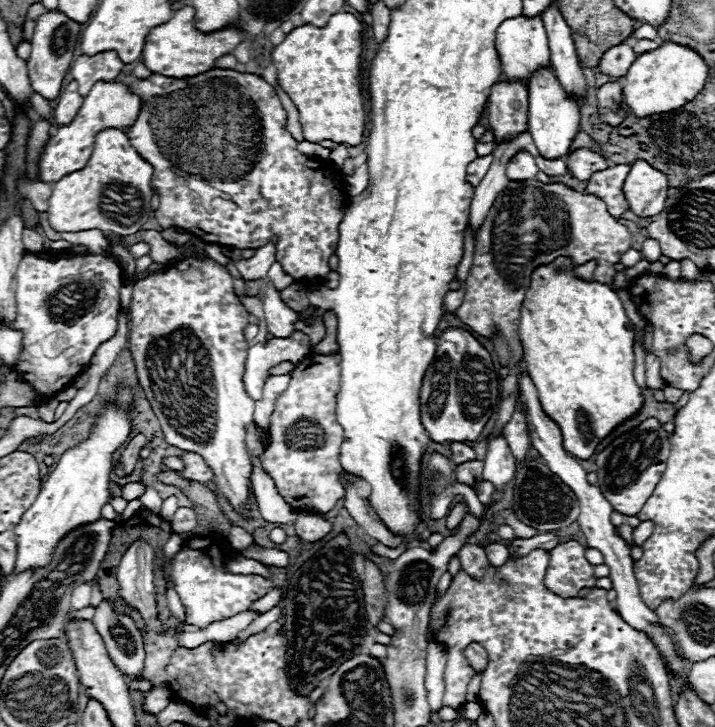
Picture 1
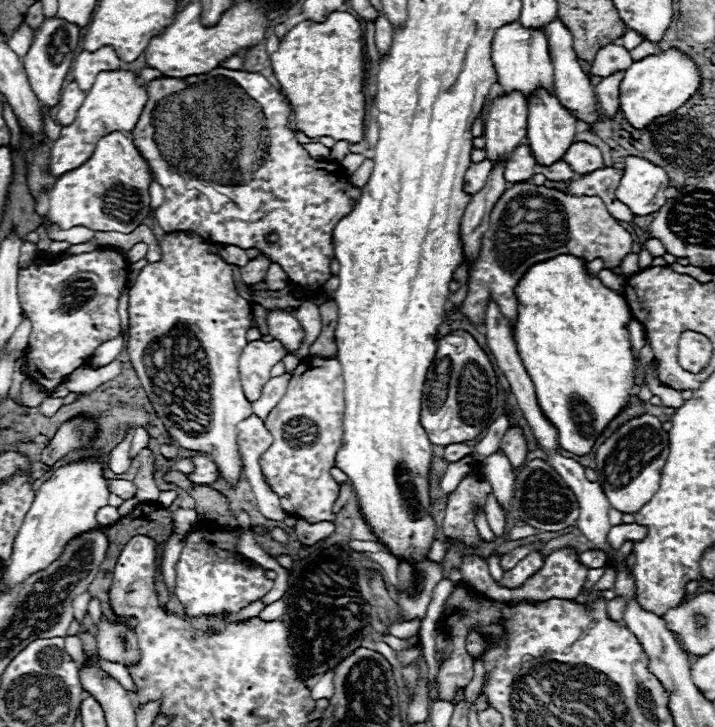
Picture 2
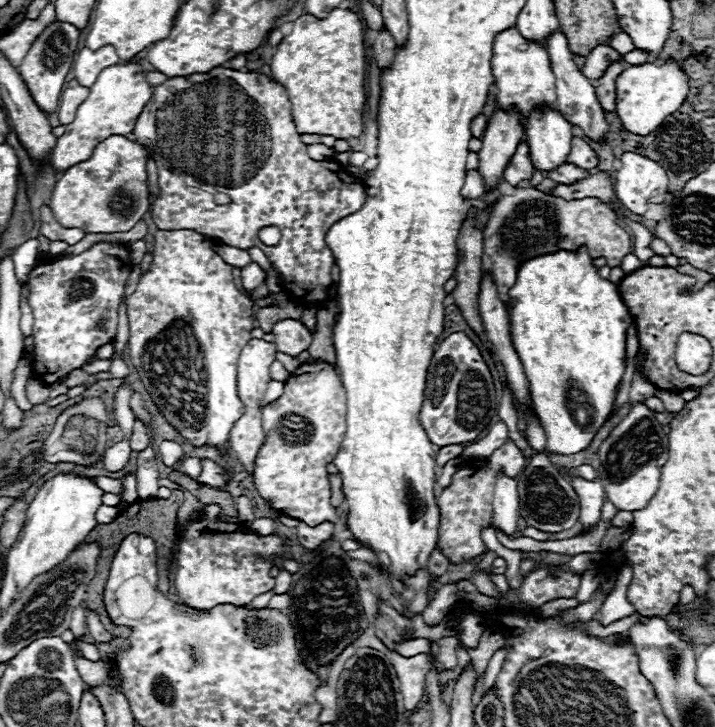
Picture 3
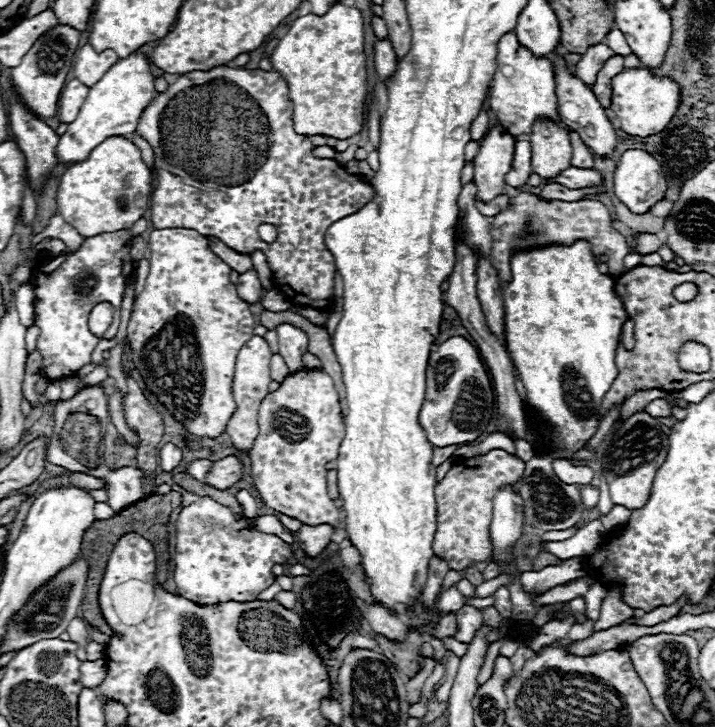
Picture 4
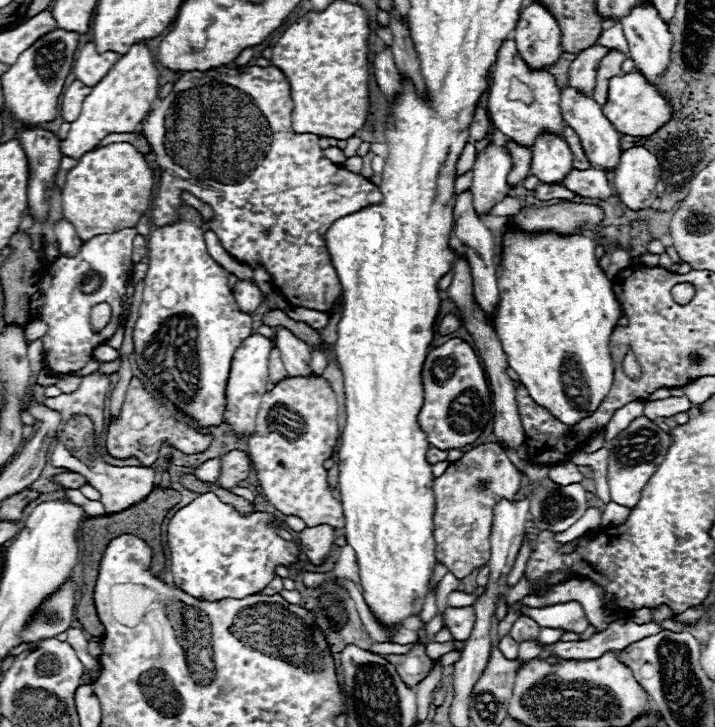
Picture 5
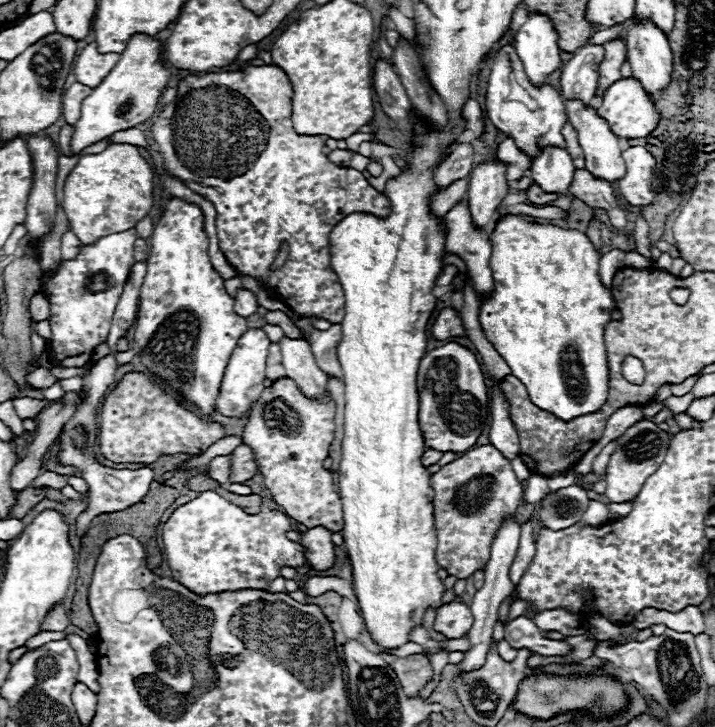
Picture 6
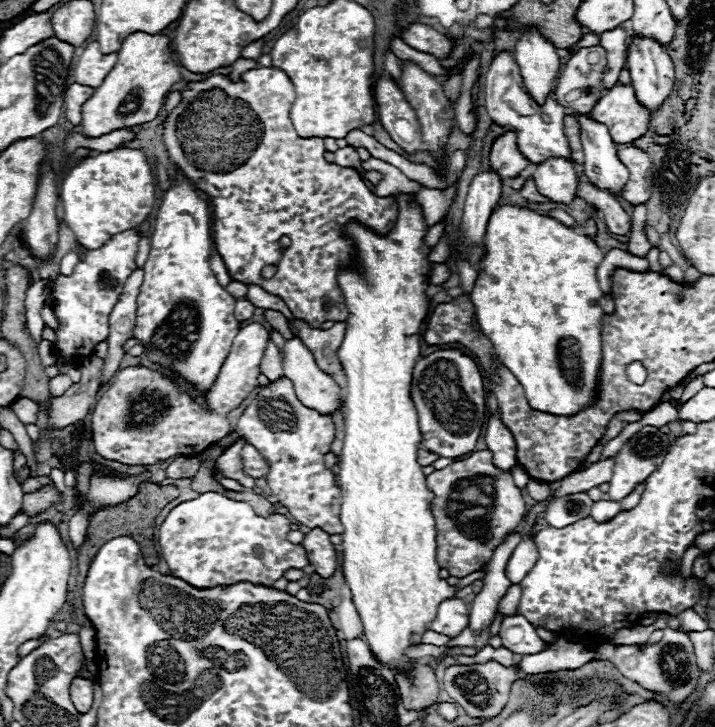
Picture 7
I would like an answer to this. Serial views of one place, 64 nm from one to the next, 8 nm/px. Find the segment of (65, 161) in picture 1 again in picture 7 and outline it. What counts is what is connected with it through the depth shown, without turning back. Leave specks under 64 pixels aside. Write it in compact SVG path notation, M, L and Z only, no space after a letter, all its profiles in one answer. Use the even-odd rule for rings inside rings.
M146 32L130 34L118 50L118 64L82 106L82 134L86 138L100 138L112 130L154 120L164 104L166 94L178 80L178 64L172 58L170 40L166 36Z

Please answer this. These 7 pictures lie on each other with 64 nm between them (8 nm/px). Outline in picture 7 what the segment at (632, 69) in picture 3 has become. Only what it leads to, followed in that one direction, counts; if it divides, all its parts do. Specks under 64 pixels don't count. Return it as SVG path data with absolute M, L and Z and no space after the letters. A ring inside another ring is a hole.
M616 84L592 108L590 116L610 128L616 144L628 144L650 128L650 110L636 98L632 84Z

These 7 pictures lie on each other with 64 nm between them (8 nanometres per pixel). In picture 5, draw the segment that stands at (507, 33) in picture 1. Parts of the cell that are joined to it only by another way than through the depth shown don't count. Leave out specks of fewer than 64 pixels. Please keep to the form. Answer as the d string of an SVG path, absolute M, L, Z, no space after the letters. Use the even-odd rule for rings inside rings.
M504 40L498 56L496 56L496 64L492 70L492 82L490 82L490 96L488 96L488 114L494 122L494 126L506 134L508 138L512 138L518 144L524 144L528 148L532 148L536 136L540 132L562 132L562 128L566 128L566 122L560 116L560 88L556 86L554 76L548 70L532 70L524 58L520 56L516 42L514 40ZM514 84L522 86L524 92L528 92L532 96L532 102L524 102L520 98L510 98L508 92L514 88Z

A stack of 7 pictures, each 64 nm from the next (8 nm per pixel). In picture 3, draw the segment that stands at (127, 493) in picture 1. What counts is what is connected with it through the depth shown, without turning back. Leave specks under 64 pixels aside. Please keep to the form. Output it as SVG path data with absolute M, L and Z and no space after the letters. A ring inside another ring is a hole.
M98 476L98 478L96 478L96 484L98 484L104 492L112 492L112 494L122 494L122 492L124 492L122 482L120 482L120 480L116 480L116 478Z

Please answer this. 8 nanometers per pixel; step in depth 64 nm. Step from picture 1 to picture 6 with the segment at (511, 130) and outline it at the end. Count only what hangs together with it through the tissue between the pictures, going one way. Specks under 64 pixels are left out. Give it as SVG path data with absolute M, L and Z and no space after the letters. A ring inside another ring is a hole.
M496 156L488 162L480 162L470 172L470 186L468 186L468 200L470 200L470 214L474 216L474 224L484 228L492 214L498 210L500 202L508 194L508 180L506 180L506 164L500 162Z

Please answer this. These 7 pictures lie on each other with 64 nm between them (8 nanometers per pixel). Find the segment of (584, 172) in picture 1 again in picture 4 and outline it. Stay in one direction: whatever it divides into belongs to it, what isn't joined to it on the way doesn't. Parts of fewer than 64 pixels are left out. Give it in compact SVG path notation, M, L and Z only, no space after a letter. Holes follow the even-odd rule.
M570 132L570 144L572 144L572 158L570 164L576 168L594 168L594 158L588 146L582 142L582 138L576 132Z

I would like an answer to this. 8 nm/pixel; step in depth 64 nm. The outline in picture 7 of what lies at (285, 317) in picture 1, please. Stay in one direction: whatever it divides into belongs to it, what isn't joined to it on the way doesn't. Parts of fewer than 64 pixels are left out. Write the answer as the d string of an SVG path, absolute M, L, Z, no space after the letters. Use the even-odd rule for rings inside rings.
M300 338L286 340L284 344L284 376L294 382L296 396L318 412L334 412L340 398L344 400L344 390L322 372Z

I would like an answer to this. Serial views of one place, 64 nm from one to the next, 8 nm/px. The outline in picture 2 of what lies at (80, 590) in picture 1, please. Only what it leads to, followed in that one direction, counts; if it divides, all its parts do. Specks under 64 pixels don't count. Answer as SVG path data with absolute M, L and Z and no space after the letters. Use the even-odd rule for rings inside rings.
M82 592L80 596L74 598L74 616L78 620L84 620L86 610L88 610L88 602L90 602L90 594L88 592Z

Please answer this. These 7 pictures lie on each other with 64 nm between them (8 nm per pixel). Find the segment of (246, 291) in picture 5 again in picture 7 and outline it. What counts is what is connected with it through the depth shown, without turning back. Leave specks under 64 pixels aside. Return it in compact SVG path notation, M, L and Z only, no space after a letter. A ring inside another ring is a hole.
M242 298L242 300L236 300L236 310L234 310L234 316L238 316L238 320L248 320L252 318L252 312L254 312L254 304L248 300L248 298Z

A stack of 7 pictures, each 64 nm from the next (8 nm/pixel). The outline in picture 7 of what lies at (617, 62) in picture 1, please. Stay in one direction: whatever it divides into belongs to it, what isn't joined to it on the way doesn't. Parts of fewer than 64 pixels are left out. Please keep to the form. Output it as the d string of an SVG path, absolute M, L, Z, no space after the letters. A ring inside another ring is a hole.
M602 46L580 48L562 66L554 90L554 98L570 110L590 112L596 102L608 92L602 84L606 66L606 50Z

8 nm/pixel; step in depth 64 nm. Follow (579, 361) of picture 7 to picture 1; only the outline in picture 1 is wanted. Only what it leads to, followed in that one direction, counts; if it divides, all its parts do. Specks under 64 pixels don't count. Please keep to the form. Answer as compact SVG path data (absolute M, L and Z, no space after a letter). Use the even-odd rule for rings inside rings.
M562 258L550 266L534 270L532 284L520 312L520 336L528 374L538 390L540 404L560 426L564 448L578 460L588 460L606 436L640 412L644 394L634 380L634 332L624 306L616 292L606 284L574 278L574 266L570 260Z

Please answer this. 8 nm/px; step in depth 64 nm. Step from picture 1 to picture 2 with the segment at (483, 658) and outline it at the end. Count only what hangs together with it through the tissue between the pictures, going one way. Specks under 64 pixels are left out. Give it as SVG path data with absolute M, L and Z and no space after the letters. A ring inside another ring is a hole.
M470 632L466 650L468 650L468 654L472 658L482 658L482 654L484 654L484 640L482 640L482 636L478 636L476 632Z

